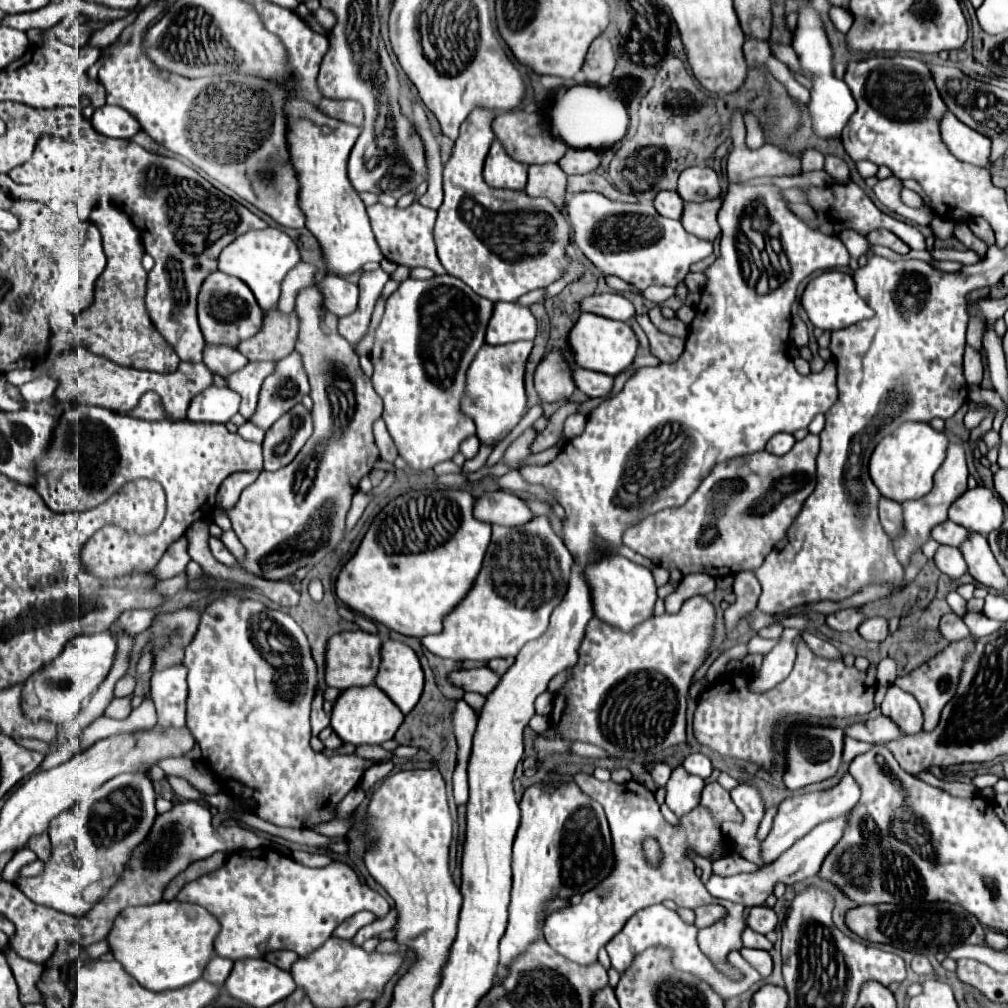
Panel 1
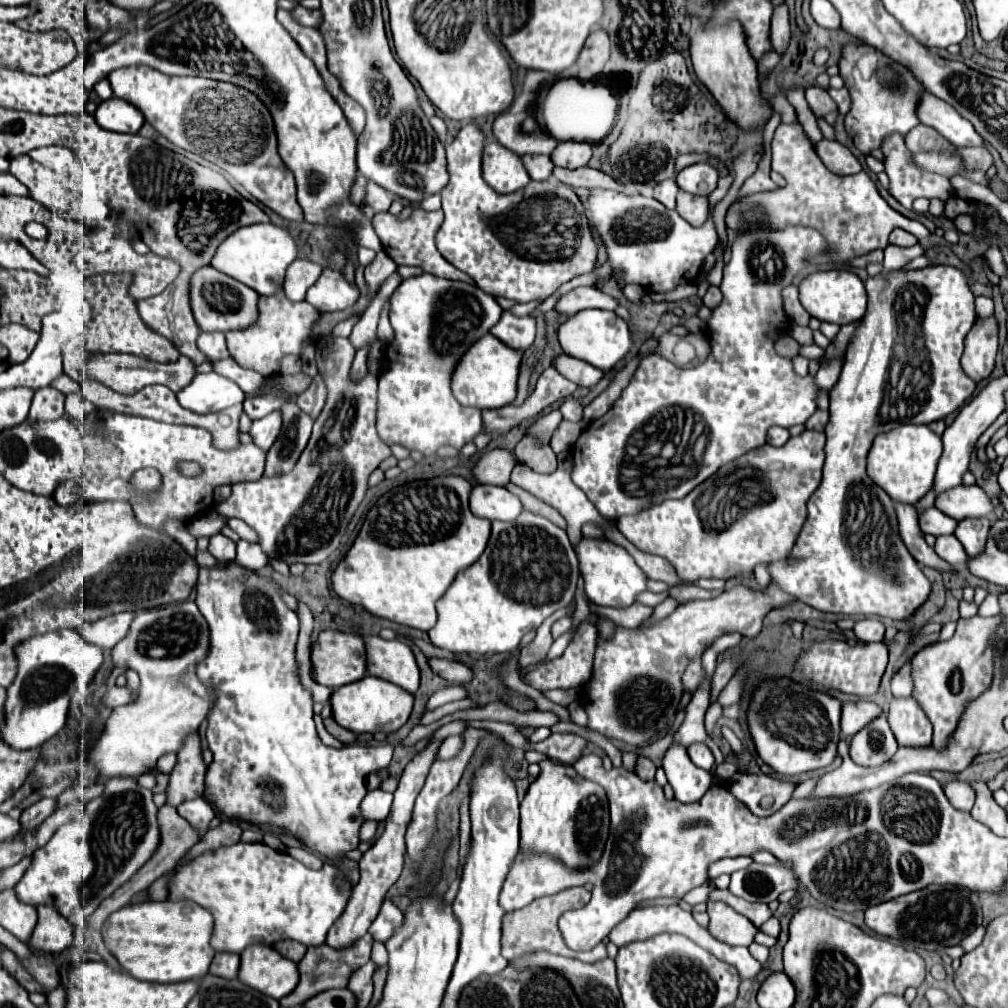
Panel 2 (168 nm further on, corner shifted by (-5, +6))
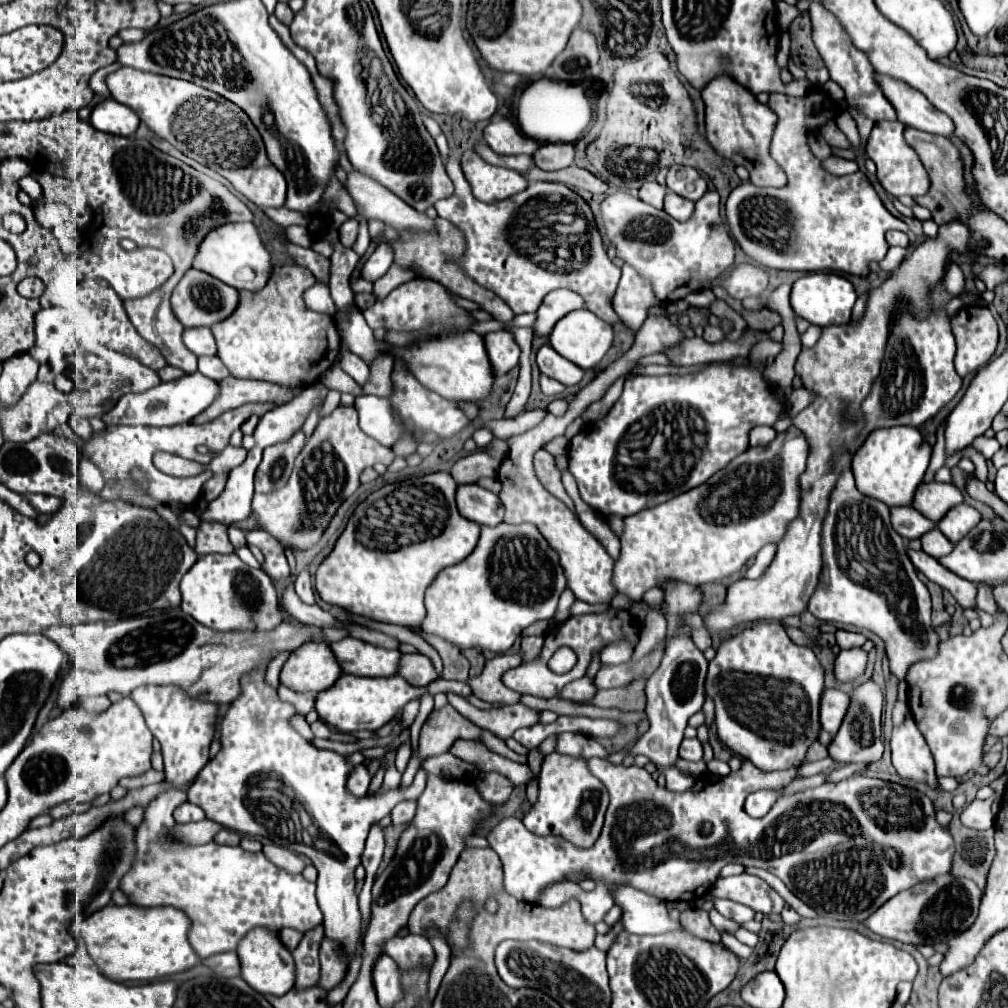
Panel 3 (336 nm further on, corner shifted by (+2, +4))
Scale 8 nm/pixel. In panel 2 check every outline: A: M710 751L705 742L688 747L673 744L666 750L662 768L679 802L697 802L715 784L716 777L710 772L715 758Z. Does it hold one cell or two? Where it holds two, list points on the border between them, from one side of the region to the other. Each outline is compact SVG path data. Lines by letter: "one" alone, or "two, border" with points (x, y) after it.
A: two, border (687, 747), (687, 756), (696, 765), (709, 771)

